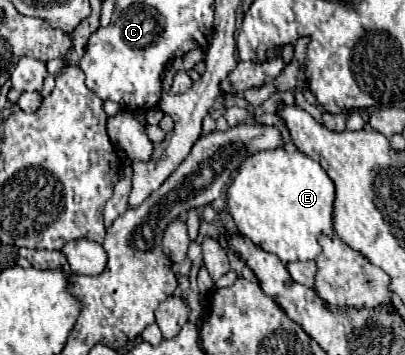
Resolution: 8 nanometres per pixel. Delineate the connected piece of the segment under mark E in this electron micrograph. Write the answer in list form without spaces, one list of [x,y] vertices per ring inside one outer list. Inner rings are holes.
[[[268,149],[246,157],[226,193],[228,213],[232,215],[238,231],[260,249],[278,255],[282,263],[316,259],[316,255],[320,253],[320,245],[316,237],[320,233],[334,235],[332,201],[334,201],[334,183],[320,167],[320,163],[316,163],[312,157],[300,151],[290,153],[286,149]]]

